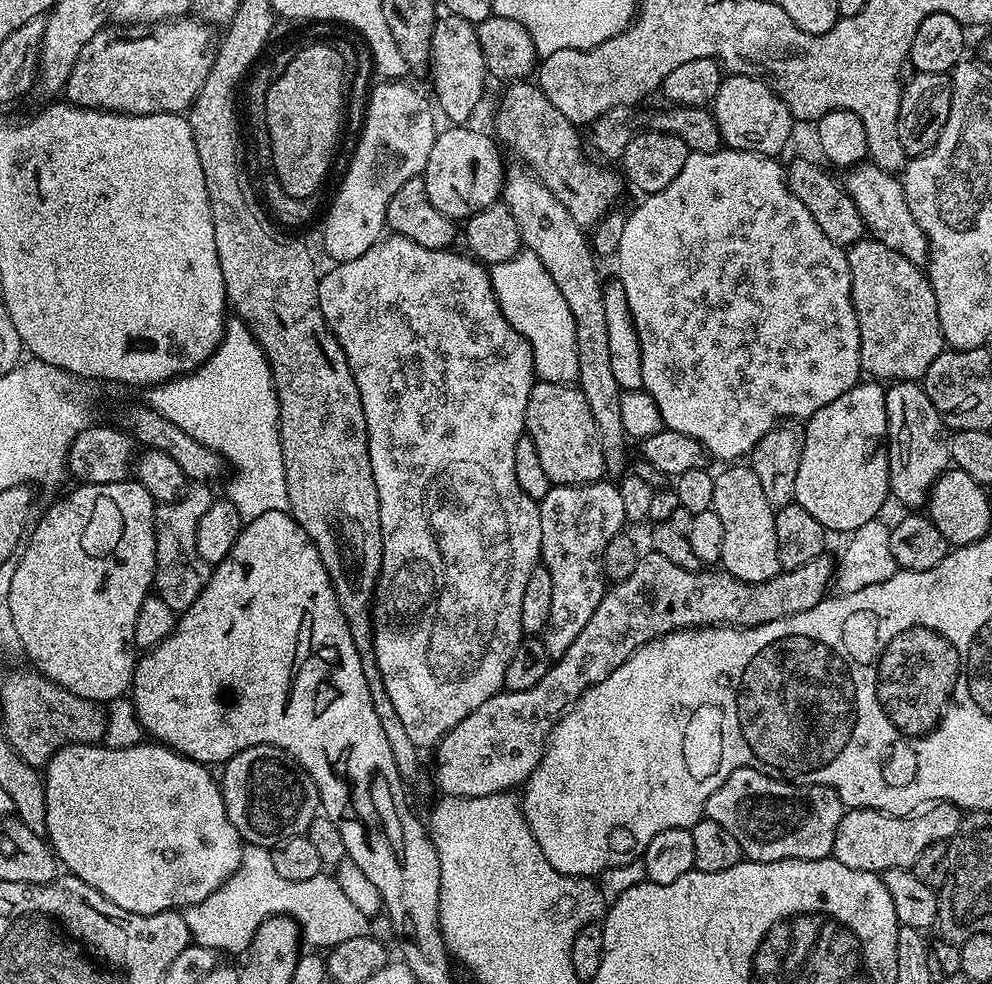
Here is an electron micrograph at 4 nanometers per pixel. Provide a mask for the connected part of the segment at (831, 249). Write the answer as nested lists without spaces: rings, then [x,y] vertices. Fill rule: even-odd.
[[[721,147],[719,152],[711,152],[710,154],[689,152],[686,158],[686,166],[682,166],[682,170],[678,170],[678,178],[674,178],[674,182],[670,182],[670,186],[666,186],[666,190],[647,193],[641,199],[644,201],[632,213],[629,211],[625,215],[624,225],[622,226],[622,239],[618,241],[618,250],[614,257],[616,268],[620,271],[620,288],[624,291],[624,300],[628,303],[628,312],[632,315],[632,324],[636,327],[636,340],[640,343],[640,380],[644,383],[641,384],[643,391],[648,392],[650,398],[658,406],[658,414],[664,428],[669,428],[678,434],[686,434],[690,438],[694,438],[701,444],[709,457],[716,459],[717,456],[718,459],[724,460],[720,462],[736,462],[747,457],[755,450],[756,443],[771,428],[775,428],[781,422],[807,421],[808,417],[815,414],[819,408],[834,402],[834,398],[842,398],[842,394],[846,394],[846,390],[850,390],[854,385],[861,383],[862,380],[860,335],[858,334],[858,318],[854,314],[854,306],[852,305],[852,279],[850,278],[848,253],[841,245],[830,242],[830,238],[826,238],[826,234],[822,234],[822,229],[818,227],[818,222],[814,222],[814,217],[811,216],[810,210],[806,210],[806,206],[802,206],[802,202],[798,202],[798,198],[794,198],[794,194],[788,185],[785,165],[783,163],[779,164],[780,162],[774,156],[763,156],[762,154],[725,147]]]

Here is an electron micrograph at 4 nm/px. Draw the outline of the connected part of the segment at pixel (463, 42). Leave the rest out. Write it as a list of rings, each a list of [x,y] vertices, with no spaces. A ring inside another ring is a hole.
[[[447,14],[441,15],[434,26],[432,35],[432,92],[437,109],[444,111],[447,123],[452,126],[464,126],[476,112],[480,99],[484,96],[484,80],[489,79],[486,58],[482,58],[482,46],[478,46],[476,25]]]

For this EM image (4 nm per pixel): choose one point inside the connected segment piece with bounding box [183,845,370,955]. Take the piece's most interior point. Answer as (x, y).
(227, 921)

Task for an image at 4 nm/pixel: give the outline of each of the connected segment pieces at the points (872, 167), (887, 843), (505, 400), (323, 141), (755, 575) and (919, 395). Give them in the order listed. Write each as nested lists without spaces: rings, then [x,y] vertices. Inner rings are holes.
[[[865,162],[847,169],[842,183],[850,194],[854,206],[858,206],[858,214],[862,214],[865,229],[871,239],[882,242],[882,246],[890,246],[890,250],[898,250],[902,258],[921,266],[928,263],[928,239],[914,222],[914,214],[910,214],[910,206],[906,202],[904,186],[899,175],[882,170],[876,164]]]
[[[933,802],[910,816],[891,816],[876,808],[849,808],[838,832],[834,834],[831,859],[850,866],[850,870],[866,870],[882,874],[891,868],[911,868],[914,858],[926,850],[926,846],[951,841],[958,834],[958,826],[965,813],[955,804]]]
[[[388,234],[381,238],[377,244],[370,246],[370,250],[366,250],[366,254],[362,254],[362,258],[354,258],[350,262],[342,262],[341,264],[332,266],[332,269],[330,269],[328,273],[323,273],[323,275],[320,276],[320,285],[318,286],[320,309],[326,318],[328,329],[335,334],[338,342],[342,346],[342,350],[346,354],[348,365],[354,374],[354,382],[358,386],[358,394],[362,398],[362,410],[366,414],[366,426],[368,427],[370,466],[374,474],[374,486],[378,490],[382,560],[380,562],[380,576],[376,579],[376,594],[371,610],[372,645],[374,646],[374,654],[378,662],[380,677],[386,686],[386,694],[390,694],[390,702],[394,706],[394,711],[398,713],[398,719],[402,721],[402,726],[406,729],[406,734],[410,737],[410,742],[414,742],[416,747],[421,750],[427,749],[427,744],[429,744],[429,746],[439,744],[440,739],[444,737],[449,730],[454,726],[458,726],[458,722],[462,722],[462,718],[466,718],[471,712],[478,710],[478,706],[482,706],[482,702],[486,702],[486,698],[490,698],[495,692],[501,691],[501,689],[504,688],[506,666],[510,666],[510,657],[513,656],[514,650],[522,638],[522,594],[526,590],[526,578],[530,578],[530,570],[537,568],[538,561],[540,560],[540,547],[542,546],[540,505],[524,493],[522,486],[518,486],[518,478],[514,478],[514,446],[518,446],[518,438],[525,435],[524,411],[526,410],[526,402],[530,398],[530,390],[534,383],[532,348],[528,345],[528,340],[522,338],[522,334],[518,334],[518,330],[514,330],[514,326],[510,326],[510,322],[506,322],[506,318],[500,310],[501,304],[496,301],[496,295],[492,289],[492,277],[489,269],[473,259],[471,255],[463,255],[464,256],[459,256],[456,250],[430,250],[426,246],[418,246],[418,242],[410,242],[410,238],[406,238],[405,236]],[[512,516],[520,516],[520,524],[516,524],[516,520]]]
[[[331,43],[312,44],[300,53],[296,52],[282,75],[273,79],[266,94],[264,117],[268,123],[266,140],[272,143],[270,166],[276,172],[282,190],[294,198],[315,197],[332,168],[332,155],[342,132],[342,117],[346,112],[346,83],[343,78],[343,62],[338,50]]]
[[[736,462],[731,466],[724,466],[721,472],[715,473],[714,482],[714,502],[712,511],[718,514],[722,521],[722,554],[720,555],[720,564],[723,571],[738,578],[742,582],[757,584],[766,582],[774,578],[782,571],[778,562],[778,534],[774,534],[774,522],[776,521],[776,509],[766,502],[766,494],[762,490],[762,485],[758,482],[758,474],[754,474],[751,466],[745,466],[743,463]]]
[[[911,380],[893,383],[884,393],[888,415],[888,486],[891,499],[901,500],[905,509],[920,510],[927,505],[934,482],[950,467],[949,429],[926,398],[923,387]]]

